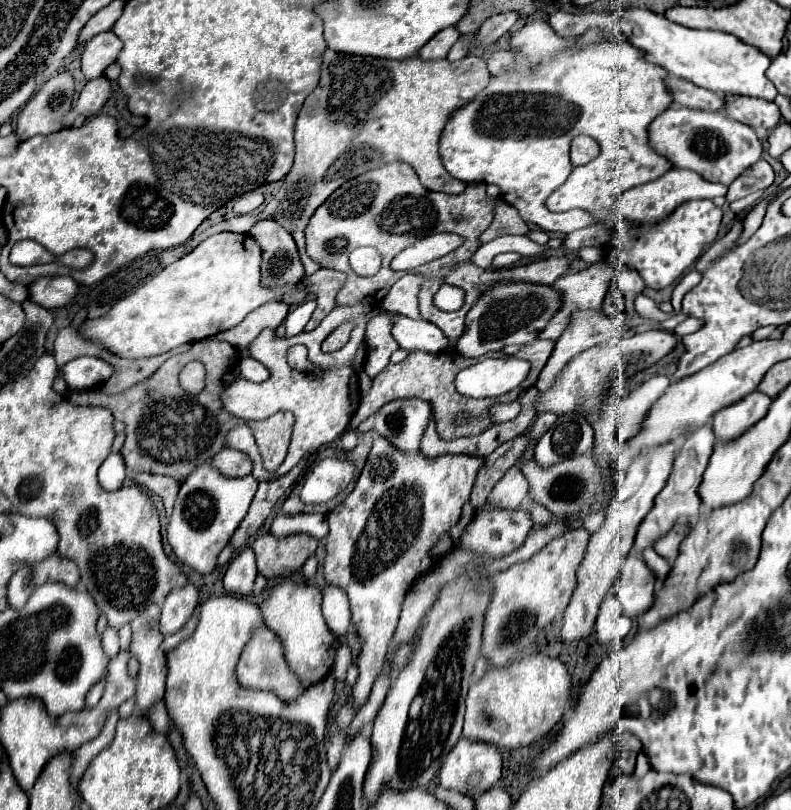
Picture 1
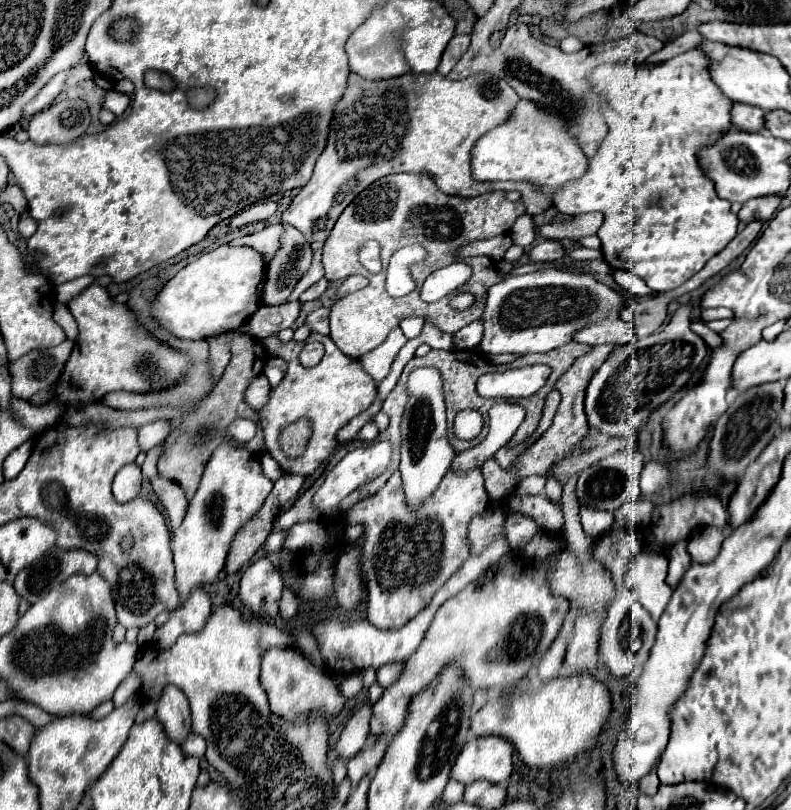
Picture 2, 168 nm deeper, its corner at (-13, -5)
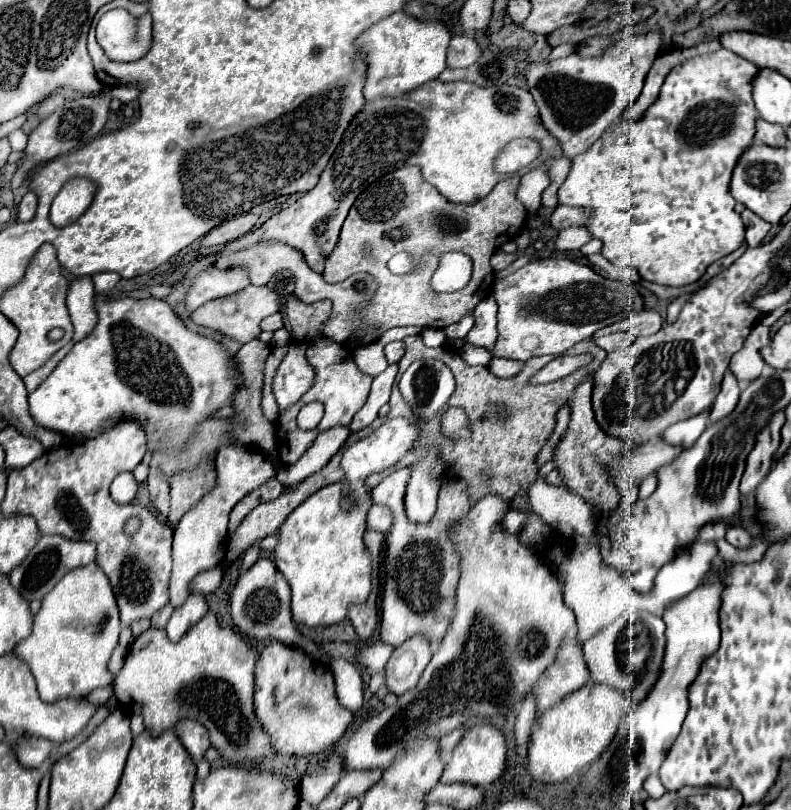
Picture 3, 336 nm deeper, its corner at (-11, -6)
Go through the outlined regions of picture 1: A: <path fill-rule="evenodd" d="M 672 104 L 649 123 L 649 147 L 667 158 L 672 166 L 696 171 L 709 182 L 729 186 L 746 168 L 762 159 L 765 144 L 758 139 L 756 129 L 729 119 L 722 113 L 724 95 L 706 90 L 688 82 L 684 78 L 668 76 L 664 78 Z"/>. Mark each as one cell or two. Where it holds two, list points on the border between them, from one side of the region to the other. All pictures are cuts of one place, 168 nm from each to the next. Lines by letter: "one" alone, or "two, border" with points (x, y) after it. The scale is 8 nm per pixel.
A: two, border (672, 104), (697, 108), (721, 111)

